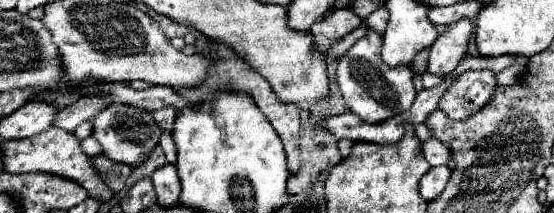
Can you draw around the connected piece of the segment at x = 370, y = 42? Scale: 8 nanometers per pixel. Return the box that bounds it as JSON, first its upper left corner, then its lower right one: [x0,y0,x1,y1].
[337,30,417,124]

